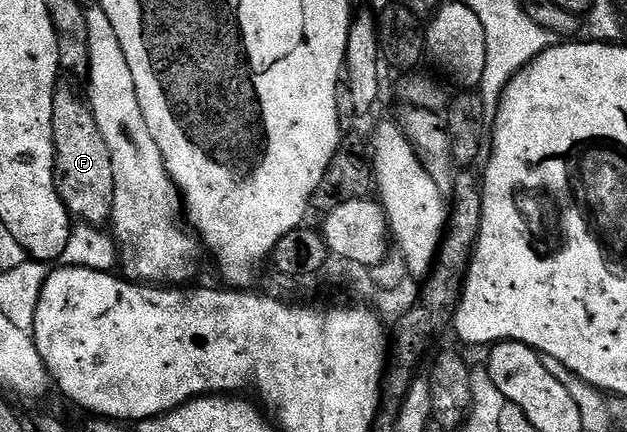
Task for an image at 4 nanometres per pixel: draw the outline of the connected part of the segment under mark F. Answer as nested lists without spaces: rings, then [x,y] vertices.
[[[65,85],[58,86],[53,95],[53,148],[55,149],[55,178],[57,192],[64,201],[70,216],[85,225],[105,225],[110,222],[115,197],[115,177],[111,174],[111,153],[107,153],[107,144],[103,142],[103,133],[99,133],[99,125],[95,125],[95,117],[91,113],[88,102],[81,99]]]

